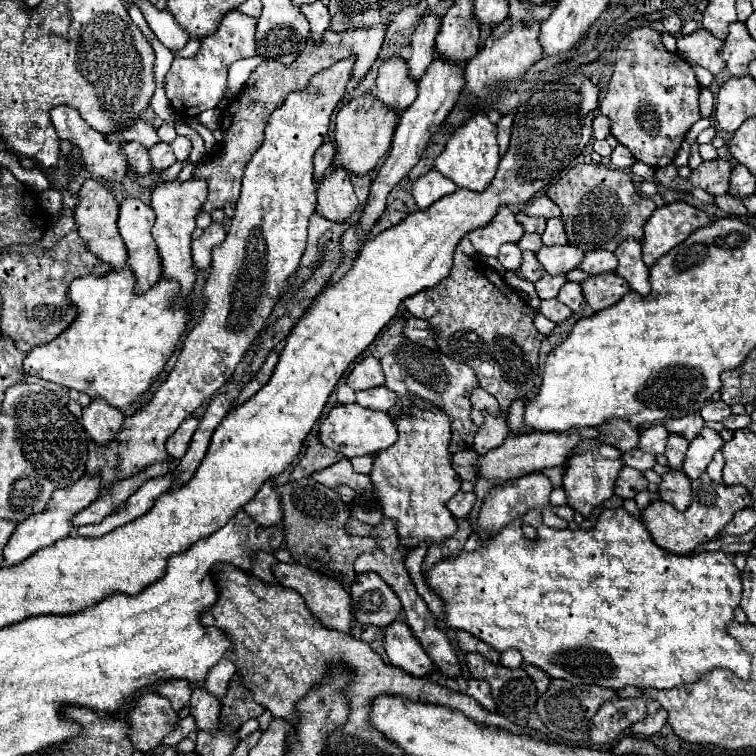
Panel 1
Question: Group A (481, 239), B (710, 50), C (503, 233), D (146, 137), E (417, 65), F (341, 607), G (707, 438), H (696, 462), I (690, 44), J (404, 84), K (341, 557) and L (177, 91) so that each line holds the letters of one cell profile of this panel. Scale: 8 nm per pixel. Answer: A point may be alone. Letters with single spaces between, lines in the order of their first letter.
A C
B I
D
E
F
G H
J
K
L

